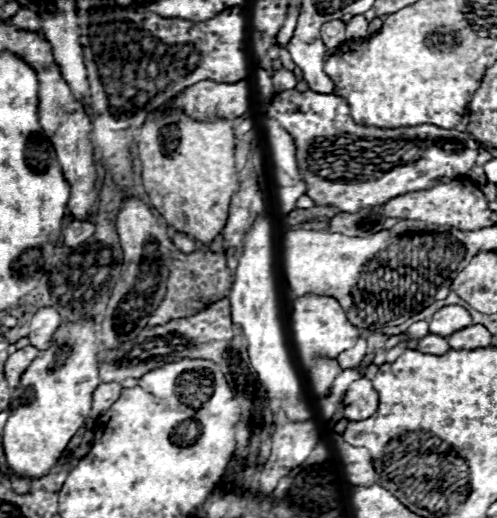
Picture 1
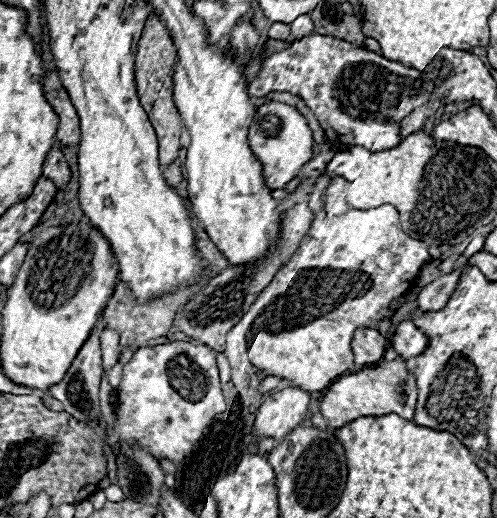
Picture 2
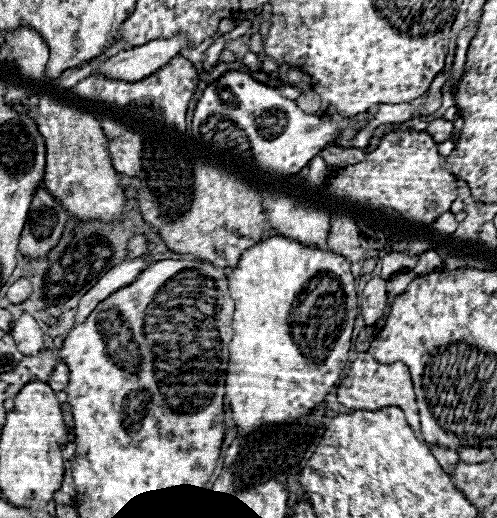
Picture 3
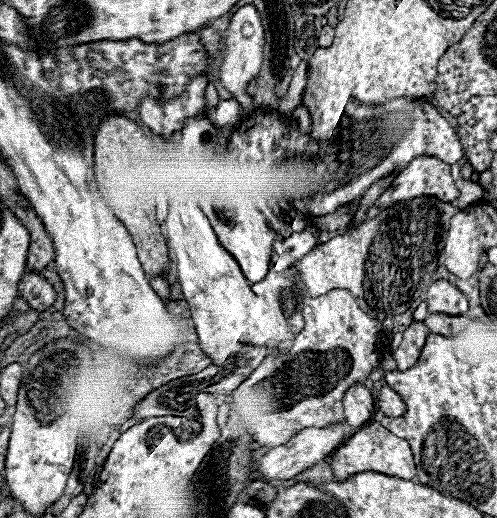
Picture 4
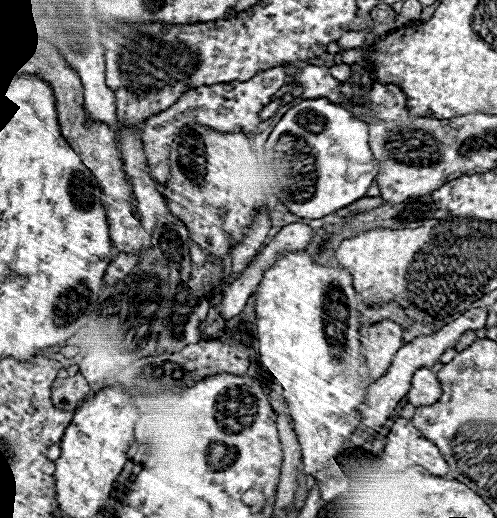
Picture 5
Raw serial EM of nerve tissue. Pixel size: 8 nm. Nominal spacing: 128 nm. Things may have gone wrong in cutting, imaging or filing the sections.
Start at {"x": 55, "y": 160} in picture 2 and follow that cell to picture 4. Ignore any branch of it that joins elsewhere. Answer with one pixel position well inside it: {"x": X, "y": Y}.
{"x": 33, "y": 286}

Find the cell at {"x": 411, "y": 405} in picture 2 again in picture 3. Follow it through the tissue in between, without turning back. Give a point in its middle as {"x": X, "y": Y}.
{"x": 369, "y": 385}

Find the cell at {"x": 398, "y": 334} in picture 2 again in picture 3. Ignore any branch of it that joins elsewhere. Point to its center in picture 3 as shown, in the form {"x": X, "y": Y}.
{"x": 374, "y": 301}

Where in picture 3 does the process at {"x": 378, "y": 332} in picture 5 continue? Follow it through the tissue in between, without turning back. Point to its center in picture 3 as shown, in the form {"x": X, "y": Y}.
{"x": 296, "y": 213}

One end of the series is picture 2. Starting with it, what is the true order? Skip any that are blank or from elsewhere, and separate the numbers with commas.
2, 4, 1, 5, 3

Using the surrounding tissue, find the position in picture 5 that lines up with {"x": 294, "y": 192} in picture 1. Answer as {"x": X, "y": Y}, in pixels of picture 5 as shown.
{"x": 358, "y": 178}

